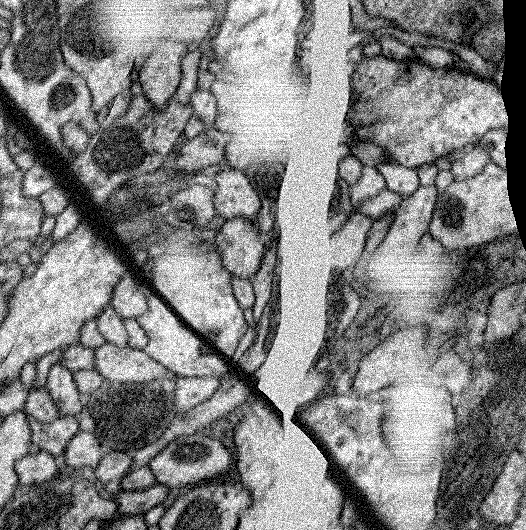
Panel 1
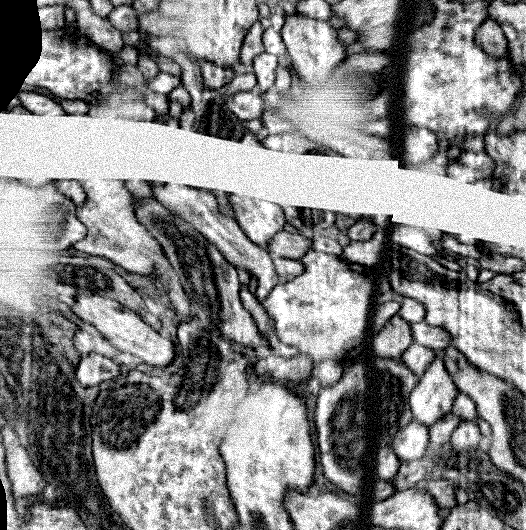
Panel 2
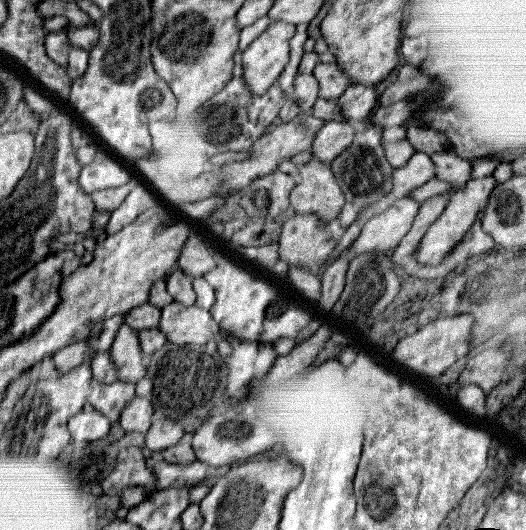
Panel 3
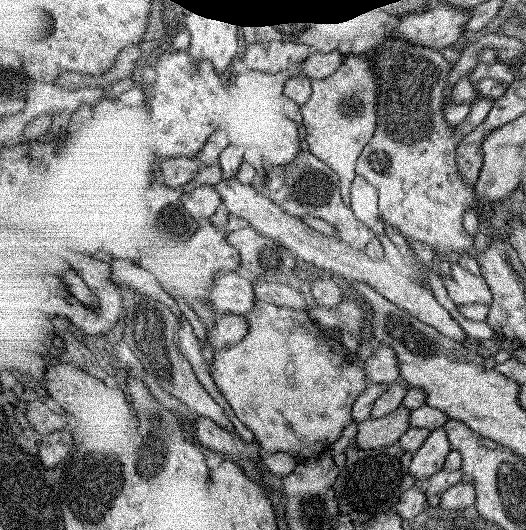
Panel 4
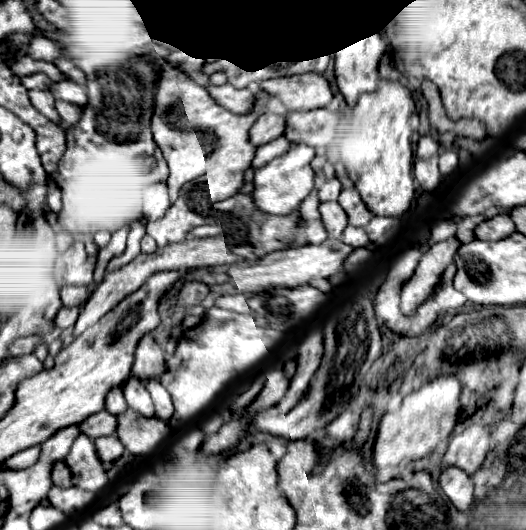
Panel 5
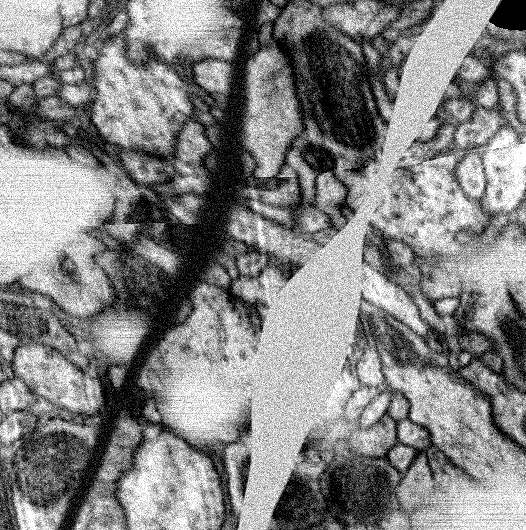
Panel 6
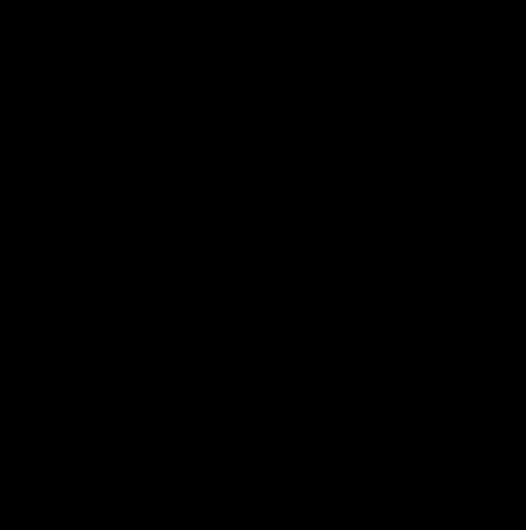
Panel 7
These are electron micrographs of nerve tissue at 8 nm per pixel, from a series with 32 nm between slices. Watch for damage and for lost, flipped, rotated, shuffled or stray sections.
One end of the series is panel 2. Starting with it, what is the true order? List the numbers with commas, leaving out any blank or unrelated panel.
2, 6, 4, 5, 3, 1

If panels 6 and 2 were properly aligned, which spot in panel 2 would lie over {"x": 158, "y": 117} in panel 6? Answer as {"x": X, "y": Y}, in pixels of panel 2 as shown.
{"x": 232, "y": 26}

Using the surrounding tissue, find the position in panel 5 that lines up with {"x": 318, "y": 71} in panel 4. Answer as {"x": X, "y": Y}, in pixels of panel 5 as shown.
{"x": 243, "y": 109}

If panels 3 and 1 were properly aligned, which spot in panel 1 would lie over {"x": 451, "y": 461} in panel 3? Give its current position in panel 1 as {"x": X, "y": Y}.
{"x": 399, "y": 514}

